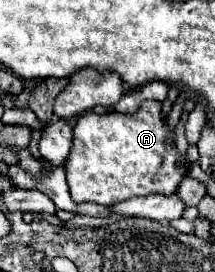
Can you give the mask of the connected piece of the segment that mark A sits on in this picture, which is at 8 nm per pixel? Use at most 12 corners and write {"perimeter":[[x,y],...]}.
{"perimeter":[[162,103],[82,115],[64,165],[76,203],[174,195],[192,161]]}

